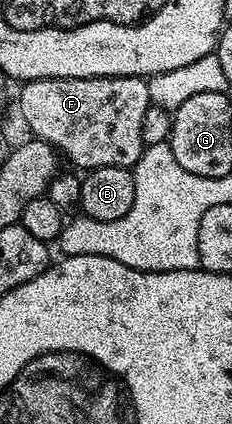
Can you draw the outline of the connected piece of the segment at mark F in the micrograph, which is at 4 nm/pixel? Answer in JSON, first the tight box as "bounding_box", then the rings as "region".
{"bounding_box":[18,76,152,172],"region":[[[142,76],[121,78],[36,78],[25,83],[26,90],[18,94],[18,106],[29,132],[53,146],[63,159],[74,166],[83,166],[89,172],[105,166],[133,168],[142,159],[143,144],[140,128],[144,125],[144,112],[152,105]]]}

